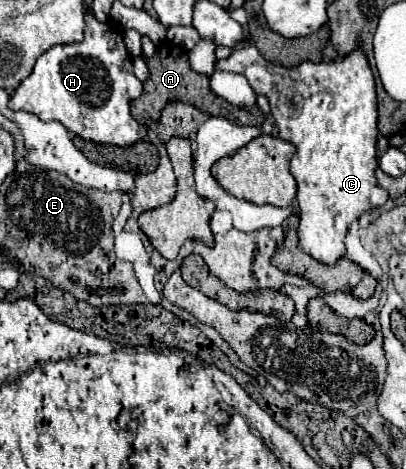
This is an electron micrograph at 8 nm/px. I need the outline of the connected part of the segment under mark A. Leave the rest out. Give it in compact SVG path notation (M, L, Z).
M166 42L162 46L156 48L156 54L152 58L146 60L148 68L150 68L150 78L144 82L144 92L140 98L136 98L132 102L132 116L136 120L140 120L142 124L148 124L148 122L156 122L160 118L160 112L166 104L170 102L186 102L186 104L192 104L196 106L198 110L210 114L210 116L220 116L220 118L226 118L230 120L232 124L238 124L238 126L258 126L264 122L264 114L258 110L258 106L252 106L248 108L248 112L242 108L234 108L232 104L228 104L224 98L216 96L210 92L208 88L208 76L204 74L198 74L194 72L190 66L188 66L188 54L186 50L174 46L172 42Z

